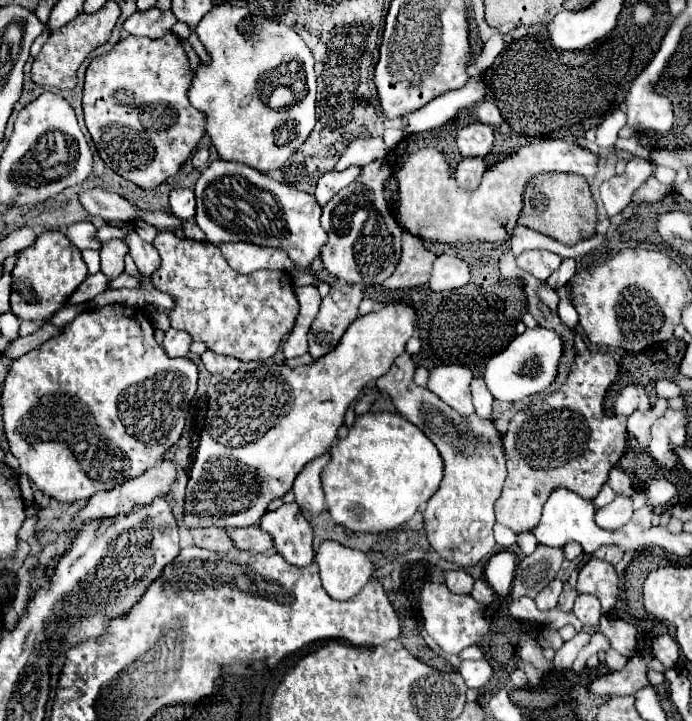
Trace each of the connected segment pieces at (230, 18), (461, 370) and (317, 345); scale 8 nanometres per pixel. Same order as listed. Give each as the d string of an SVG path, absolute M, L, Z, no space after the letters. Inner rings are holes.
M220 4L214 6L194 28L198 40L204 44L208 54L212 56L212 62L206 66L202 64L196 70L194 82L188 90L188 98L194 108L202 110L206 114L206 130L212 138L214 148L218 150L222 160L228 162L240 162L260 172L270 172L280 166L298 150L298 146L308 138L316 124L316 74L314 74L314 58L308 50L308 46L292 32L288 26L280 26L274 22L268 22L264 18L258 18L250 14L246 8ZM278 86L286 86L292 92L292 102L284 104L280 108L284 110L272 110L262 108L262 96L272 98L274 90ZM294 122L292 130L286 130L286 124Z
M444 364L430 372L428 388L450 408L454 408L460 416L468 418L474 414L470 382L472 382L470 368L460 364Z
M344 284L332 286L330 294L322 300L320 314L310 326L308 346L314 360L332 352L344 336L348 324L358 318L358 304L362 300L362 286Z

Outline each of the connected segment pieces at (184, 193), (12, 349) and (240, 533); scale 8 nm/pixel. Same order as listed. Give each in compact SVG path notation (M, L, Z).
M176 188L170 192L170 208L182 220L192 220L196 212L196 198L194 190L190 188Z
M48 324L48 326L40 328L40 332L36 332L36 334L30 334L30 336L12 340L12 342L8 344L8 348L2 352L2 356L4 356L4 358L10 358L10 360L16 360L16 358L24 356L26 352L38 348L42 342L46 342L46 340L52 338L52 336L56 336L58 332L60 332L60 328L54 328L54 326Z
M260 526L234 528L230 532L230 536L240 550L250 550L250 552L258 552L258 554L274 552L274 540L270 540L270 536L266 536L266 532L262 532Z

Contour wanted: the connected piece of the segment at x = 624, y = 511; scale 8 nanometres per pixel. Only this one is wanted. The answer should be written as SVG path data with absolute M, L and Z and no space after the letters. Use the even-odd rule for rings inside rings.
M618 494L610 504L596 512L596 522L604 530L618 530L630 520L632 512L632 498Z

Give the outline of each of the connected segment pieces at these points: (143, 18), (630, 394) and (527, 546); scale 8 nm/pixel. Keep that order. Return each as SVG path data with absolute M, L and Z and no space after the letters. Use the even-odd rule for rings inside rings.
M146 10L146 12L134 12L124 20L124 30L132 36L148 36L148 38L162 38L166 32L172 30L176 24L176 16L168 10Z
M626 386L614 402L614 412L630 416L638 408L638 392L636 386Z
M530 532L530 534L518 534L518 546L520 546L520 550L522 550L522 554L532 554L534 552L534 548L536 548L536 536Z

